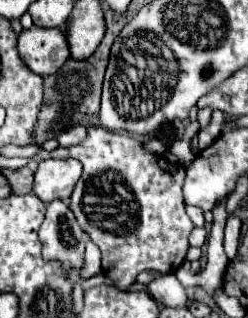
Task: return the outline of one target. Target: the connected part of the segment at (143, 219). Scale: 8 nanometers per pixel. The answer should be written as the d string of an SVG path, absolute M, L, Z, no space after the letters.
M87 126L87 136L83 142L57 148L53 152L39 150L37 156L31 157L32 163L39 163L43 158L75 158L83 164L81 180L77 182L69 208L73 210L77 222L81 224L83 232L99 246L103 254L103 272L117 282L121 290L127 290L139 272L143 270L157 270L157 272L171 272L169 264L183 264L185 252L189 248L189 234L193 230L193 222L189 220L183 204L183 180L185 180L185 166L173 164L163 156L151 154L143 148L143 142L125 134L125 132L111 132L101 126Z

